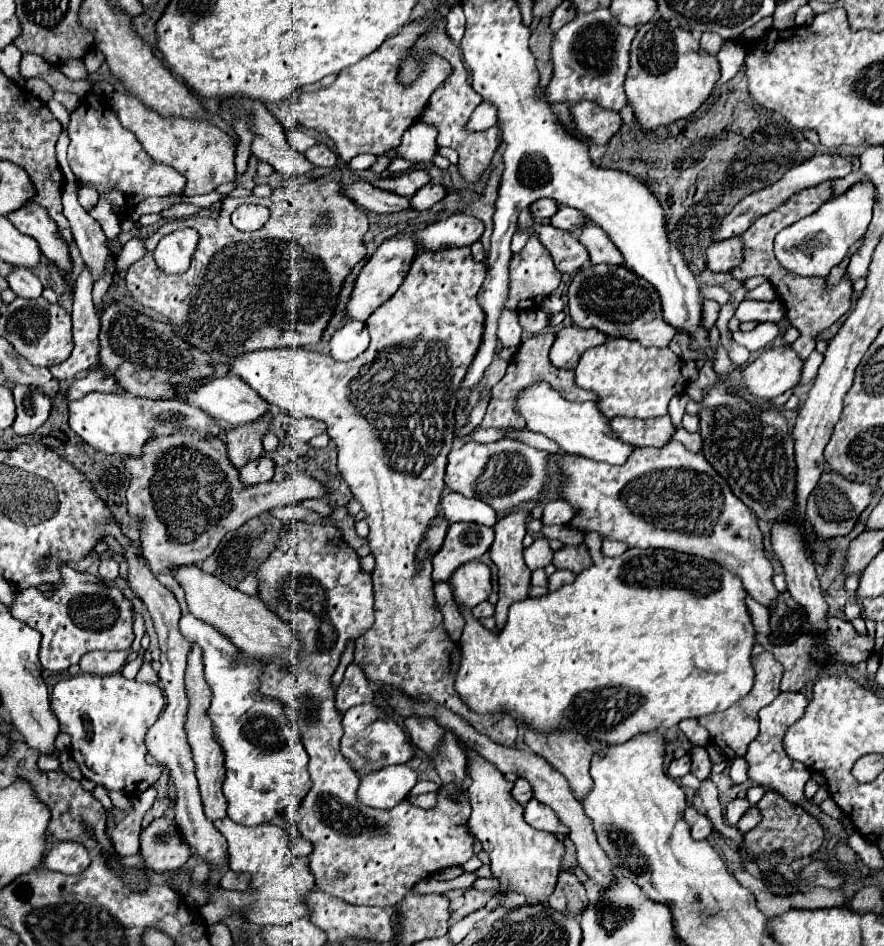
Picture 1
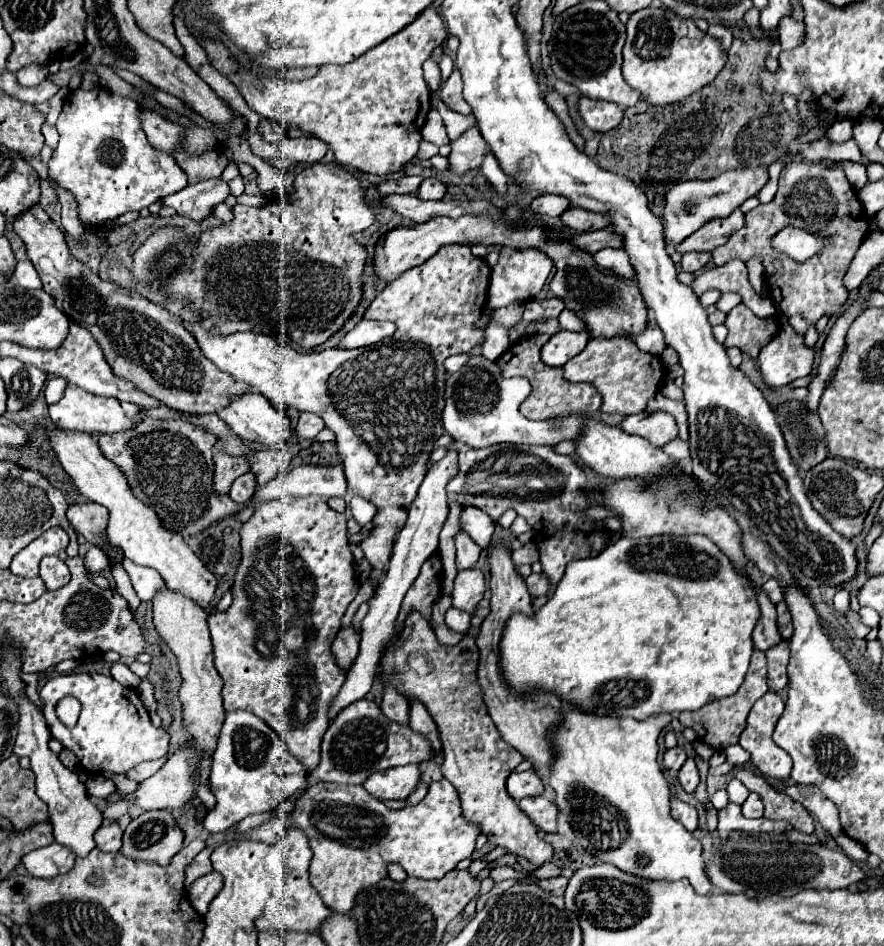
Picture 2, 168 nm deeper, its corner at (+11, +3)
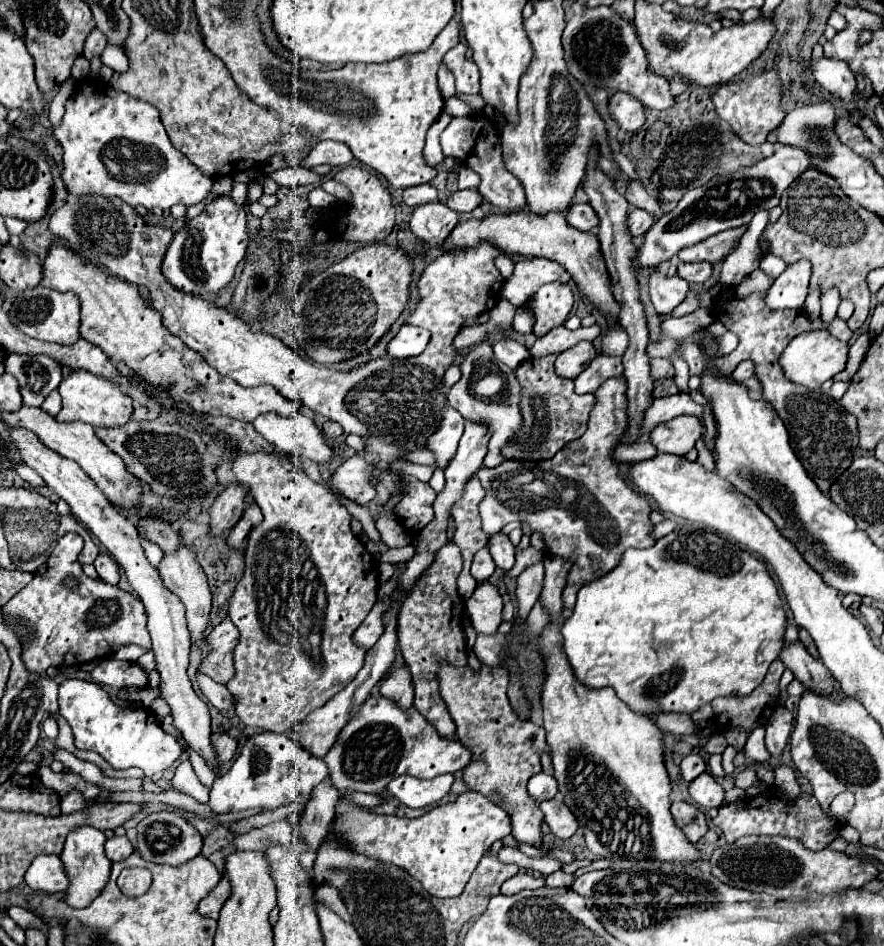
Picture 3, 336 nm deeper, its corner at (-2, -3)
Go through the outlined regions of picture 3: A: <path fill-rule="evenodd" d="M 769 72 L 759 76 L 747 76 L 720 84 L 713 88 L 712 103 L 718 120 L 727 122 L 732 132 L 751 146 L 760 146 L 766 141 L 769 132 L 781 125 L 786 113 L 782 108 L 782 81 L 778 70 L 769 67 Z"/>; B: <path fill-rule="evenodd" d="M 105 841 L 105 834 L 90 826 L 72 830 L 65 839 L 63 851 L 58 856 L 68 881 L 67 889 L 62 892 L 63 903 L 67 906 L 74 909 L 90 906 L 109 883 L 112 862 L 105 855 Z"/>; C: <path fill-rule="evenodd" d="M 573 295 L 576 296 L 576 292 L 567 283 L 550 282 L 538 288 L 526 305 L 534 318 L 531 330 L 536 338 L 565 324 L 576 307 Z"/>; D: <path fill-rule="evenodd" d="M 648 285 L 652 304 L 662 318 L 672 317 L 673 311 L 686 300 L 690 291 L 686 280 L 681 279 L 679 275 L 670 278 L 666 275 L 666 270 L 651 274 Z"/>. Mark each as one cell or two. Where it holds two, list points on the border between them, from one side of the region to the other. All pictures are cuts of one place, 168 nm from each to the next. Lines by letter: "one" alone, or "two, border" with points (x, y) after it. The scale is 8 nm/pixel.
A: one
B: one
C: one
D: one

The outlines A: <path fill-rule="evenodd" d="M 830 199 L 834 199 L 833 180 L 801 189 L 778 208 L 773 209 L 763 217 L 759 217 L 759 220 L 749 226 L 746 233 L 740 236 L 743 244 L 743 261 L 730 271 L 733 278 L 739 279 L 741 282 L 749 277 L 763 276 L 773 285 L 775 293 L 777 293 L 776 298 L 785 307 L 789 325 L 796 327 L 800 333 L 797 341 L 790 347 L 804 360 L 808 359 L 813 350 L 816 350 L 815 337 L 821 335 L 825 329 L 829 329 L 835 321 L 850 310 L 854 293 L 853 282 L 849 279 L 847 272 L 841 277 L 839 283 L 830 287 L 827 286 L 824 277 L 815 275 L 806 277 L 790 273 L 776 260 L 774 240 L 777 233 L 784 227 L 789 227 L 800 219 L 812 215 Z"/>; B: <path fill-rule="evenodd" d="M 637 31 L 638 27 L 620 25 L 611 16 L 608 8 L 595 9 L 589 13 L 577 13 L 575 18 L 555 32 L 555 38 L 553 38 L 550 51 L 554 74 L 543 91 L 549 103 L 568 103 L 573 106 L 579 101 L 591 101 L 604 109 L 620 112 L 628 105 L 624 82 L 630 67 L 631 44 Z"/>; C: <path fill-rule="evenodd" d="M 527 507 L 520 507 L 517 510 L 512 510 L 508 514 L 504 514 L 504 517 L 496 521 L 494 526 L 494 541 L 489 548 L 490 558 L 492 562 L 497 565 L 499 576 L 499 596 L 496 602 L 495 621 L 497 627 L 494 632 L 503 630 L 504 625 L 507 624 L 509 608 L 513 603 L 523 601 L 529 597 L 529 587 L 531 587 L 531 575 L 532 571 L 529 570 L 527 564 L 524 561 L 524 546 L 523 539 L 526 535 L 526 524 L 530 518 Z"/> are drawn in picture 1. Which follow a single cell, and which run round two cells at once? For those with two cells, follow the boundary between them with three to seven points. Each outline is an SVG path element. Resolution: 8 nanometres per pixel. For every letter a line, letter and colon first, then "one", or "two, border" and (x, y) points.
A: one
B: one
C: one

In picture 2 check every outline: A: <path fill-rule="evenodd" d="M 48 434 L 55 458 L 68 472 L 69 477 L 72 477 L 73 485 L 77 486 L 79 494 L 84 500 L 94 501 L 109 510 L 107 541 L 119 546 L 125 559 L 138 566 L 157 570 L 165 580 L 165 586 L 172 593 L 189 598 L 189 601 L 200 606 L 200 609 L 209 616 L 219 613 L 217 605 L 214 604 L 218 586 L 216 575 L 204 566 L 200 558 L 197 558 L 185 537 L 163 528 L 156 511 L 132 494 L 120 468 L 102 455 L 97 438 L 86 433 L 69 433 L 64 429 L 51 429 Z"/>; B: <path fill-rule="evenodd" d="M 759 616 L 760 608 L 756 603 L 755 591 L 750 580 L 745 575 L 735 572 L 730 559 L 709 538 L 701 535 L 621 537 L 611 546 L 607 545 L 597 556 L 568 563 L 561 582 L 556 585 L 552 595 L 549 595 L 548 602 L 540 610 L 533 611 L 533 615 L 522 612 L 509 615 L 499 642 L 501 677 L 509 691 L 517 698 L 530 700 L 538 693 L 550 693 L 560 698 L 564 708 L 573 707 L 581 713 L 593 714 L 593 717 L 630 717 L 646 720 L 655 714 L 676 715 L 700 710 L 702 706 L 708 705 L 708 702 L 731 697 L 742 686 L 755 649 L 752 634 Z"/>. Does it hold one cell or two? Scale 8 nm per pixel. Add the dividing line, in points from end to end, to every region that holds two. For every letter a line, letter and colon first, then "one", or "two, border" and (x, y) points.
A: one
B: one

